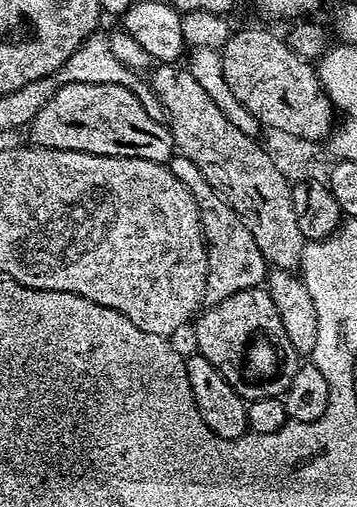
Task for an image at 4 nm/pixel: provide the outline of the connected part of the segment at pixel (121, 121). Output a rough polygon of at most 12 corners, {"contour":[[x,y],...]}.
{"contour":[[62,86],[33,118],[41,149],[174,156],[172,130],[124,86]]}

